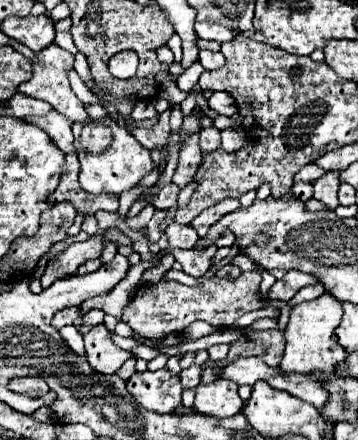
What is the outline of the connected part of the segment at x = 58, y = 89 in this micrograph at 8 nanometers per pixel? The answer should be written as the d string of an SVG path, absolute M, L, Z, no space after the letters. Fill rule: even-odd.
M52 42L52 44L48 44L46 48L42 48L40 52L34 54L32 68L34 68L32 78L18 88L22 94L52 104L60 114L64 114L64 116L66 116L68 120L72 120L72 122L86 122L86 120L88 120L86 104L80 102L78 96L76 96L76 94L72 92L72 88L70 88L68 72L74 70L74 56L72 56L68 50L64 50L64 48L60 48L56 42Z

